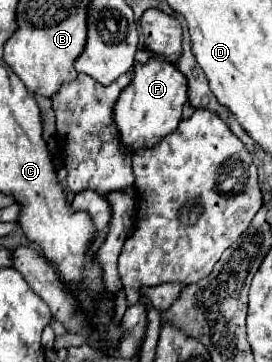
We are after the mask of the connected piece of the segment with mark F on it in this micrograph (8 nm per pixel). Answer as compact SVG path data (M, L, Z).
M154 56L146 64L136 64L132 82L122 90L114 106L114 118L122 144L136 152L138 148L148 148L152 142L160 142L160 138L172 134L182 120L182 106L186 100L186 78L174 64Z

